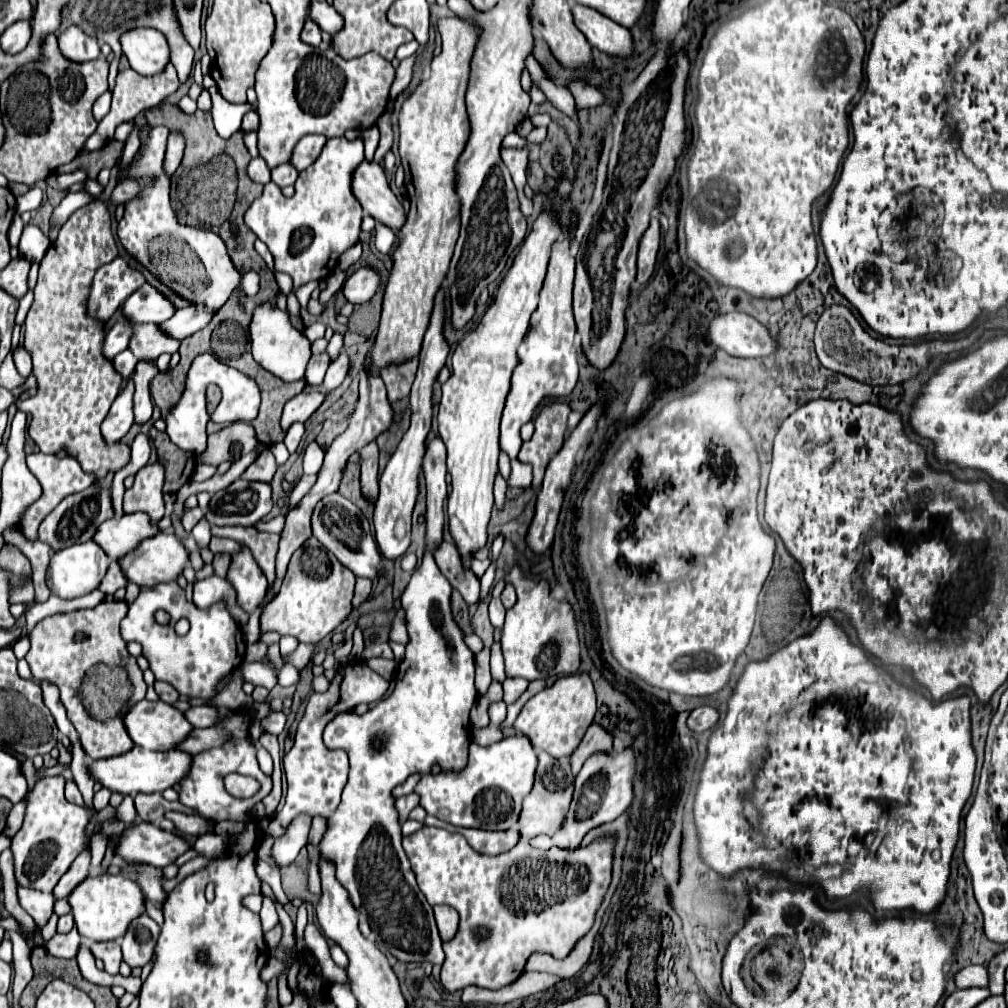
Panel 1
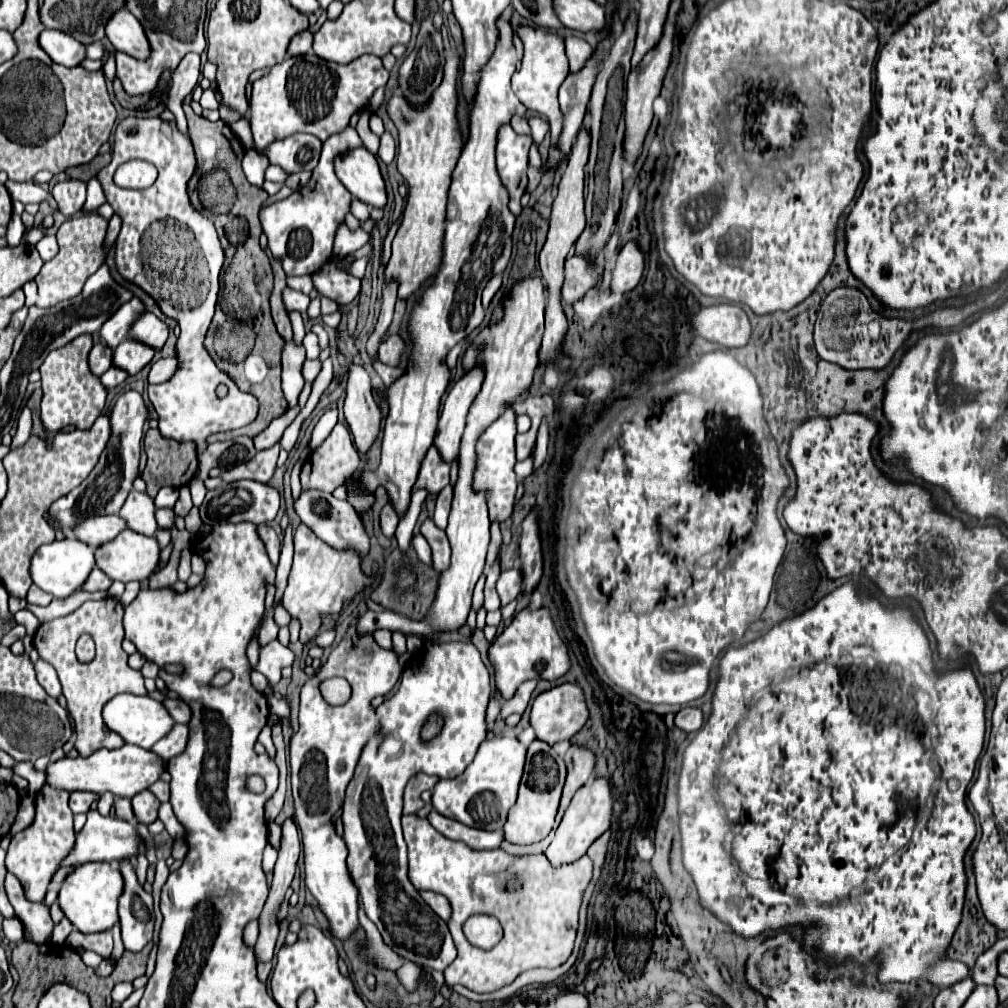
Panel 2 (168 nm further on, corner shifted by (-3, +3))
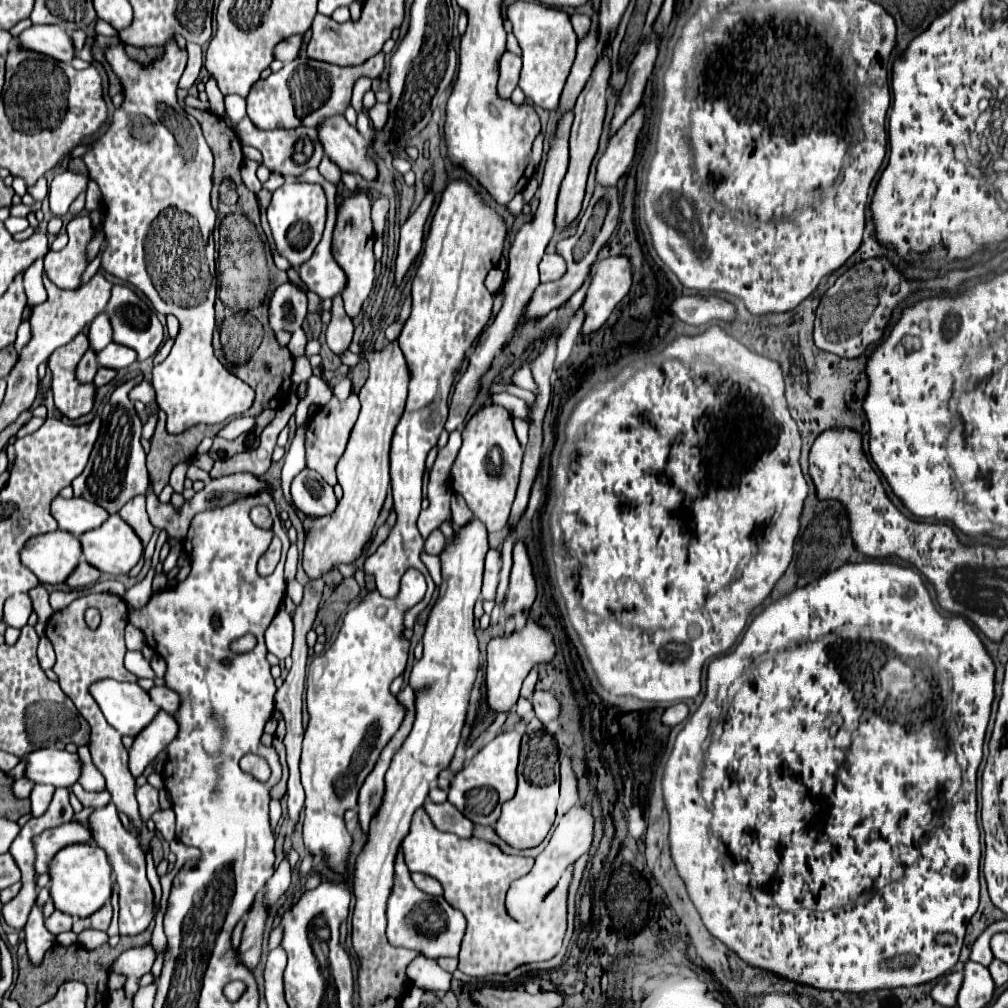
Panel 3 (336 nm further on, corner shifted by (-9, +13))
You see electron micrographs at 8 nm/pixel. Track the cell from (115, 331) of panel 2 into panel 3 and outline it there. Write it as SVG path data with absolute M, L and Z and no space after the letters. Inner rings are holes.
M98 314L92 320L88 340L90 340L90 348L94 352L104 350L104 346L108 346L112 342L112 324L108 322L108 314Z

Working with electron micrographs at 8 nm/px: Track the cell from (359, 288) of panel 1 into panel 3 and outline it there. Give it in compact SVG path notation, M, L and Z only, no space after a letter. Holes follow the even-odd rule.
M328 224L312 258L300 266L300 278L320 298L334 298L336 294L342 294L348 280L344 270L340 270L338 262L332 258L330 246L332 246L332 226Z

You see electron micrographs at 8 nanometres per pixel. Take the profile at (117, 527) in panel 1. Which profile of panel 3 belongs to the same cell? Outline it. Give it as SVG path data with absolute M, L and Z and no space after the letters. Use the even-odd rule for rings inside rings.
M54 498L52 502L52 516L58 522L60 530L68 530L74 536L80 536L88 530L96 530L106 522L110 516L102 506L88 502L84 498Z

